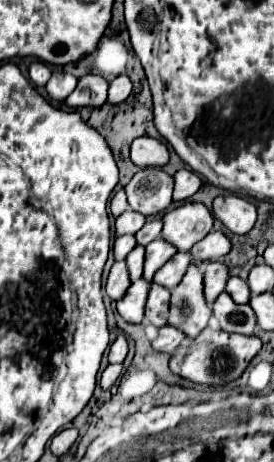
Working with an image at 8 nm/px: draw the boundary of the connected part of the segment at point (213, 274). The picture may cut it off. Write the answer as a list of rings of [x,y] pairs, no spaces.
[[[207,263],[207,269],[205,269],[205,275],[203,275],[203,293],[205,293],[205,301],[207,305],[211,305],[219,293],[223,293],[225,289],[225,283],[227,283],[227,267],[223,263]]]

